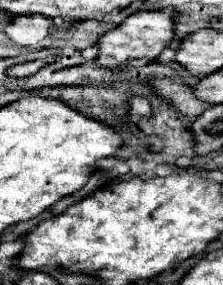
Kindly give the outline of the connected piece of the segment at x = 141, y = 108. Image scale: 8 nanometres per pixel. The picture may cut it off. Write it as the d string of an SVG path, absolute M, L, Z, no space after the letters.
M133 97L131 105L129 105L129 115L131 115L131 121L137 121L137 119L141 119L141 117L149 117L149 115L151 115L151 109L149 109L147 99L143 99L143 97Z

